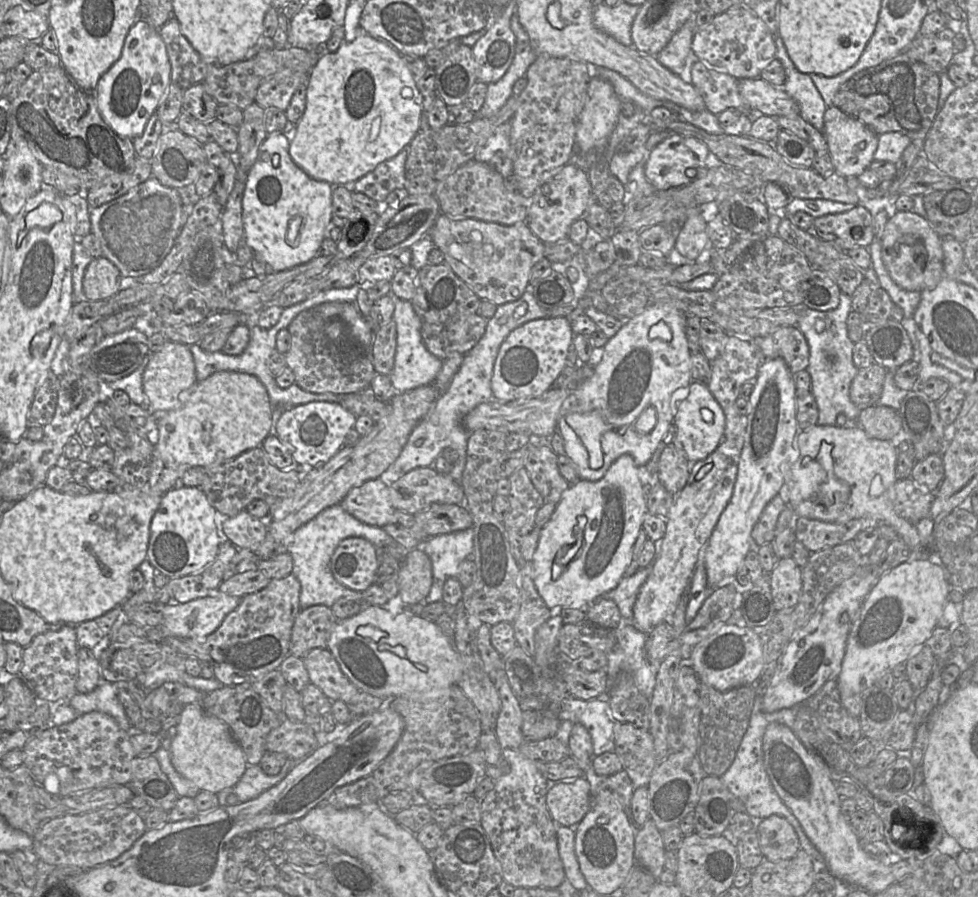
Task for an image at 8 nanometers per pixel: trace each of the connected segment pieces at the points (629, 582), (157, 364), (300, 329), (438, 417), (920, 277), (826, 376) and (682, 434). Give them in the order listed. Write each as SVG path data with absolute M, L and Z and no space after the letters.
M653 561L644 568L639 568L632 576L624 576L618 586L606 596L617 604L624 623L632 623L633 608L641 586L647 580L653 567Z
M167 342L153 354L143 374L143 391L148 399L148 412L180 409L188 399L188 392L198 382L193 355L187 345Z
M329 302L299 313L288 330L291 344L286 365L295 375L295 383L314 394L344 395L359 393L370 387L376 374L371 351L366 351L348 333L340 315L343 303Z
M529 286L521 296L521 298L519 298L518 300L497 306L494 316L487 321L485 333L482 338L468 353L463 356L464 359L461 367L455 374L449 386L439 397L435 405L432 406L428 415L423 420L421 420L413 429L409 440L404 446L401 454L391 465L395 472L400 473L402 476L403 474L409 472L414 468L430 467L434 463L437 456L440 455L444 449L451 448L458 453L458 461L454 465L454 468L450 472L450 475L455 481L461 483L467 457L467 440L470 433L464 427L463 420L465 416L478 405L492 400L493 393L491 389L491 379L495 361L502 343L513 330L522 326L523 324L536 319L550 318L550 312L551 311L543 310L538 305L532 292L532 286Z
M896 211L885 225L881 238L882 260L891 279L907 291L933 289L944 276L944 256L941 237L929 221L914 211Z
M841 293L839 305L831 311L820 312L803 307L797 312L797 327L809 347L807 371L811 378L811 393L819 411L818 425L836 425L840 414L851 422L857 422L861 411L850 400L851 383L857 373L853 363L853 343L848 337L847 329L847 319L851 311L851 297Z
M692 381L689 392L676 407L672 419L674 433L672 436L685 452L688 461L695 464L709 457L725 439L725 415L722 408L711 394L707 385Z

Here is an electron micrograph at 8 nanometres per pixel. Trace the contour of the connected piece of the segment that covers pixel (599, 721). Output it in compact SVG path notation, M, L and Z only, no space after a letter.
M605 693L595 700L582 700L574 696L564 699L559 720L567 718L572 725L582 724L590 733L593 753L599 756L614 752L614 727L616 720L609 706L610 696Z

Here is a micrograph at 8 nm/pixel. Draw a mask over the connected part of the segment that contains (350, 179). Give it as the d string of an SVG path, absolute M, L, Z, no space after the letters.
M362 27L357 29L356 38L353 41L348 42L345 40L336 52L326 52L319 57L311 71L306 90L306 107L302 118L296 124L296 133L290 140L290 156L294 163L311 178L327 182L332 186L351 186L355 181L373 171L381 162L393 158L406 148L420 130L422 97L410 69L391 43L372 37Z

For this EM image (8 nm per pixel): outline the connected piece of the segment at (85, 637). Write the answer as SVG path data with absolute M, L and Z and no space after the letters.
M117 606L102 616L76 625L78 647L97 650L98 644L109 636L113 625L120 617L124 617L124 611L122 606Z

